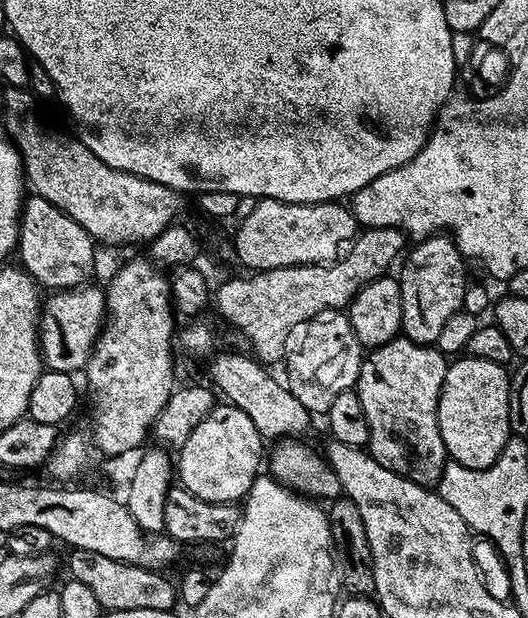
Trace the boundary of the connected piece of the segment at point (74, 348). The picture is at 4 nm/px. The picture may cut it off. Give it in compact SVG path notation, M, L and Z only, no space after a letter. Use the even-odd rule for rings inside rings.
M80 286L56 291L46 297L39 317L39 351L43 353L43 363L53 372L70 372L79 374L87 367L87 360L91 357L91 351L95 349L95 341L99 333L103 331L105 317L107 315L107 297L104 289L91 288L92 286Z

